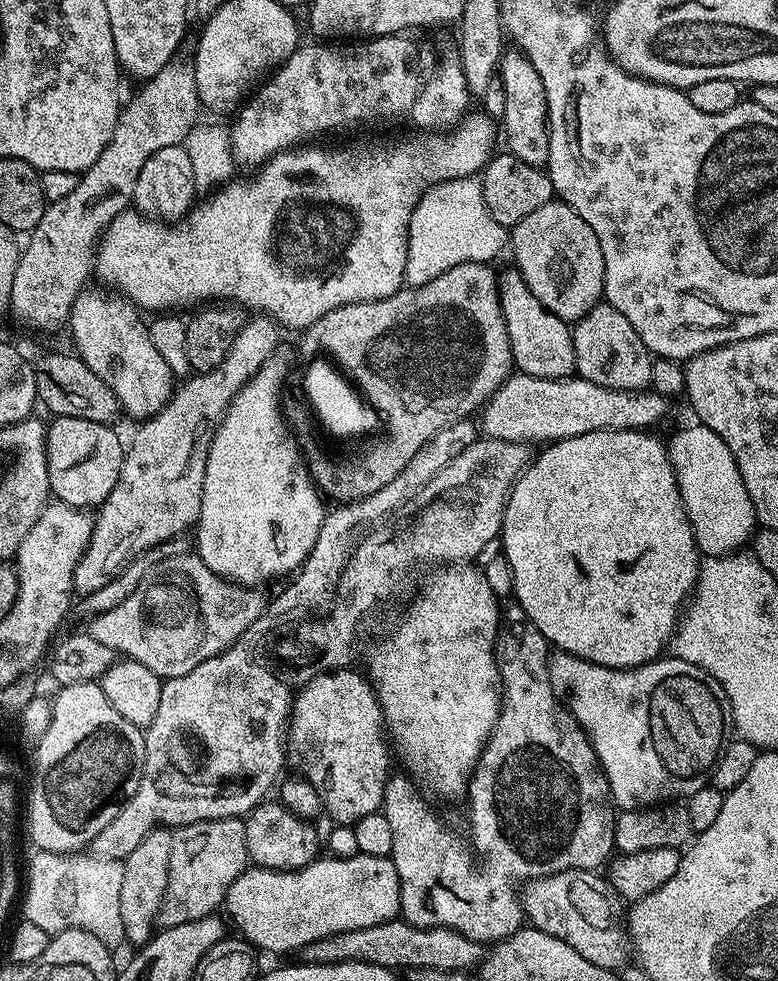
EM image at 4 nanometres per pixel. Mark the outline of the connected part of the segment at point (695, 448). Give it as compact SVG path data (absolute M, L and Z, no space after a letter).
M693 423L693 428L684 428L671 441L667 441L668 457L680 487L680 497L684 503L686 514L692 523L692 533L696 535L696 547L705 557L731 556L739 553L740 548L753 539L758 528L754 502L750 494L746 494L746 482L742 482L742 474L738 472L738 462L734 462L734 454L730 454L730 446L722 442L722 438L714 430L704 424Z

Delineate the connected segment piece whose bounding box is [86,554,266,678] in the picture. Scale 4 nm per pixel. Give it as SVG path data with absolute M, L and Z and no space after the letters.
M188 555L164 557L150 569L146 578L142 578L138 590L134 590L126 602L118 602L118 606L112 610L93 615L89 619L92 621L86 628L87 635L102 642L102 646L110 646L110 650L121 657L142 662L142 666L154 670L154 674L162 678L190 674L202 662L226 651L263 614L265 597L260 597L259 591L233 586L229 581L221 580L200 561L199 555Z

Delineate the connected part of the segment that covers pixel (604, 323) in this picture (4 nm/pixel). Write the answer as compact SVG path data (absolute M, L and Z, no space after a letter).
M606 302L593 306L582 319L571 325L576 372L581 380L589 380L598 386L628 391L644 390L652 382L654 357L638 338L638 330L630 326L622 310L614 310Z

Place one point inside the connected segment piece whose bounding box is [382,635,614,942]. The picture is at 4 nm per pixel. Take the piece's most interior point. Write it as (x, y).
(538, 803)

